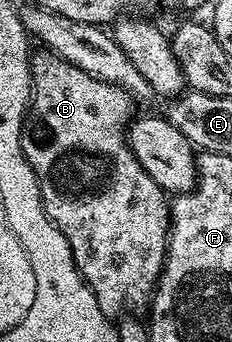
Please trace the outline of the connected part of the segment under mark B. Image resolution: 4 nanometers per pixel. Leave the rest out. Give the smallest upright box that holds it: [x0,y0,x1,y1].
[21,52,171,319]

